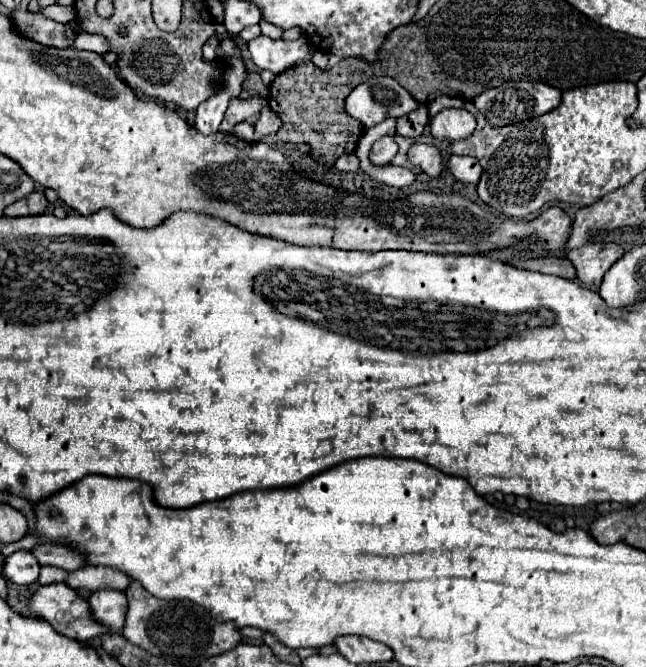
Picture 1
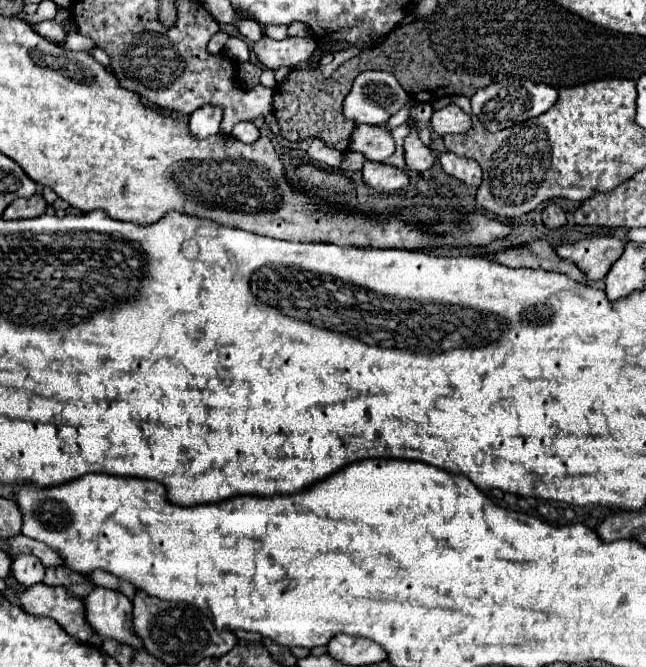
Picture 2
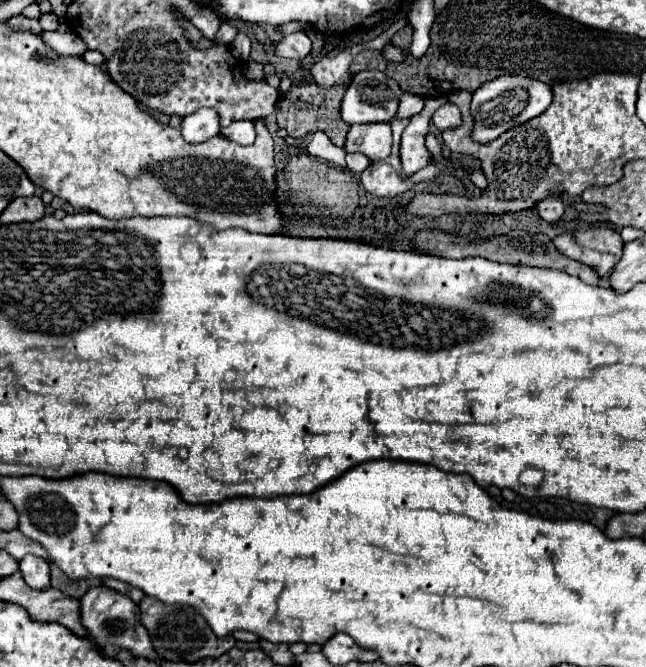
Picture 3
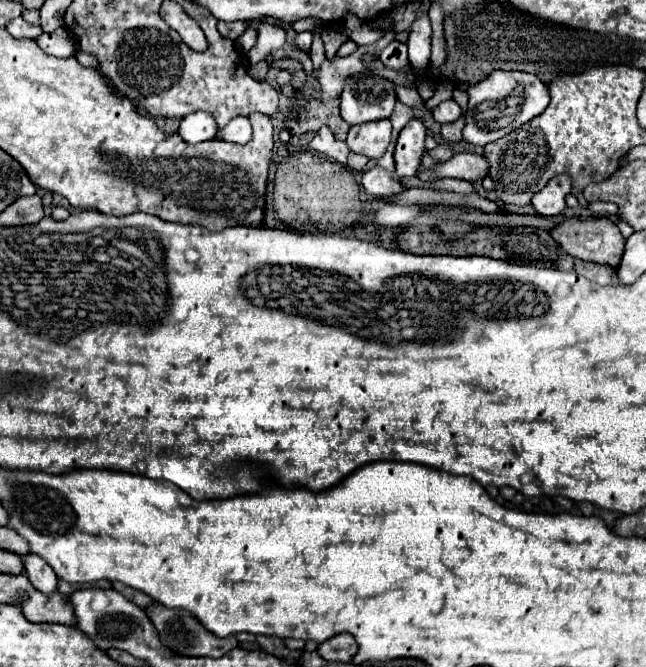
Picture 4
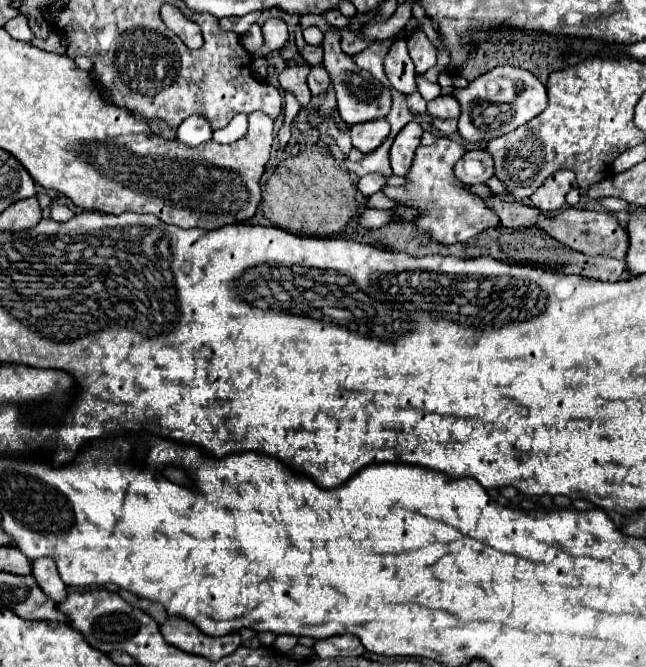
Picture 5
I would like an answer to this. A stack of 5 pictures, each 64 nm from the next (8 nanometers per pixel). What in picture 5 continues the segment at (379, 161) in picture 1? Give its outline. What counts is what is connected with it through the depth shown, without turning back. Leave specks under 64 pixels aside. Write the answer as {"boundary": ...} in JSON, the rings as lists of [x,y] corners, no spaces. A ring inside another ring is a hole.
{"boundary":[[[386,118],[370,120],[364,124],[354,124],[350,132],[352,132],[352,146],[356,146],[358,150],[366,154],[366,152],[376,150],[384,142],[384,138],[390,132],[390,124]]]}

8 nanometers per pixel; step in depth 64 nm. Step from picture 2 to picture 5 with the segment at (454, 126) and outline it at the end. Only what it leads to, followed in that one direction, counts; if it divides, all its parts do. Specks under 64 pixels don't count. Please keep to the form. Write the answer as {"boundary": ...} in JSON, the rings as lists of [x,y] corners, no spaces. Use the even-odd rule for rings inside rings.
{"boundary":[[[438,96],[428,102],[428,114],[436,118],[458,118],[460,104],[454,96]]]}

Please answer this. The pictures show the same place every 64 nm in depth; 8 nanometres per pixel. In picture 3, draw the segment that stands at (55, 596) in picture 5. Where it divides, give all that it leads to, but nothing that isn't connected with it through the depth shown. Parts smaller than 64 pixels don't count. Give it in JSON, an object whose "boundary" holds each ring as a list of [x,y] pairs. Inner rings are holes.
{"boundary":[[[32,554],[24,556],[20,560],[20,572],[30,588],[36,588],[36,590],[50,588],[50,564],[44,558],[38,558]]]}

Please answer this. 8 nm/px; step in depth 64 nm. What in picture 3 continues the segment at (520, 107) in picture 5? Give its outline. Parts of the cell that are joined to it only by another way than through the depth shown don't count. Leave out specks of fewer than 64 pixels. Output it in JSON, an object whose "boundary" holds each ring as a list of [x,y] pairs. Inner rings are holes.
{"boundary":[[[498,76],[496,80],[490,80],[488,84],[476,88],[476,94],[472,94],[470,112],[474,116],[474,126],[470,138],[476,140],[478,144],[488,144],[500,138],[506,130],[540,116],[550,104],[552,90],[544,82],[522,76]]]}

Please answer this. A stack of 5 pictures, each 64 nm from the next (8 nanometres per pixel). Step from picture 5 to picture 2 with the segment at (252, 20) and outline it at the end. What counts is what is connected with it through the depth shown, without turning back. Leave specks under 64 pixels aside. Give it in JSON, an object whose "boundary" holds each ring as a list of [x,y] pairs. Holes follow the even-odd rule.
{"boundary":[[[220,30],[220,32],[216,32],[212,38],[210,38],[210,42],[208,42],[208,52],[214,52],[214,54],[218,54],[220,50],[224,50],[224,44],[228,42],[228,32],[224,32],[224,30]]]}

